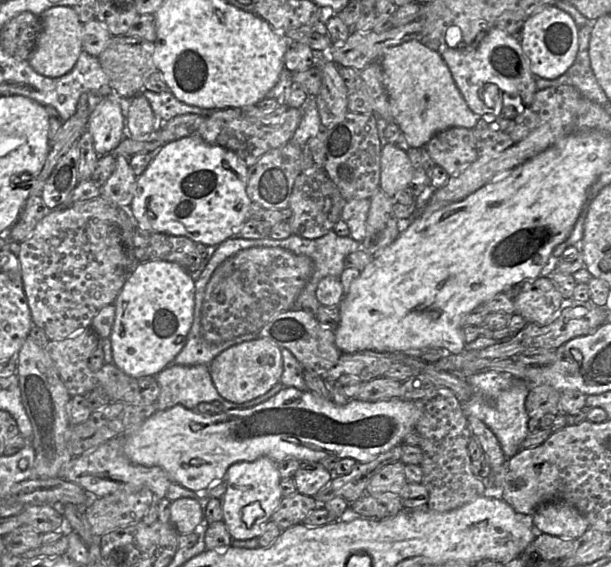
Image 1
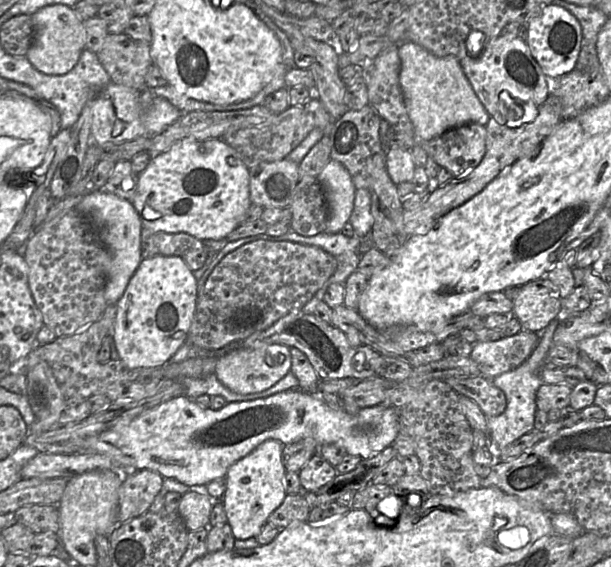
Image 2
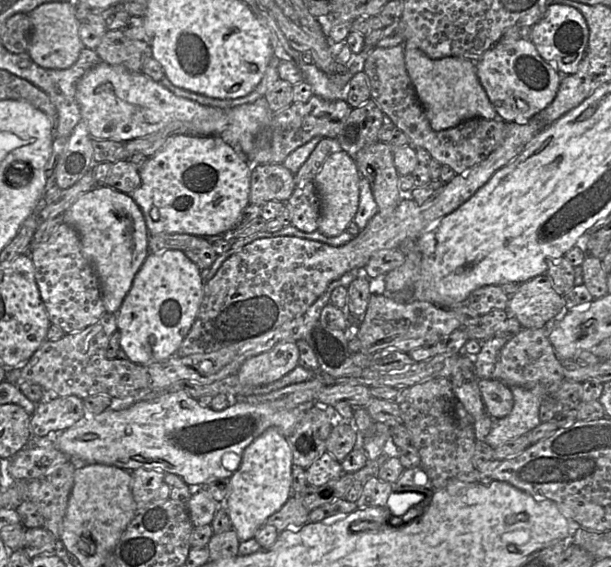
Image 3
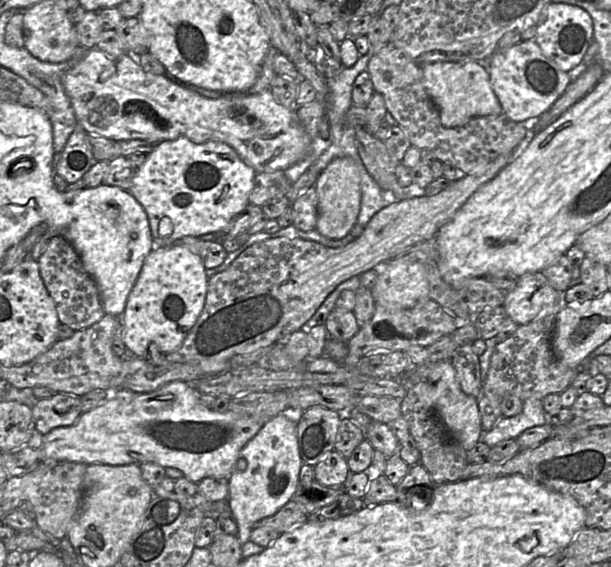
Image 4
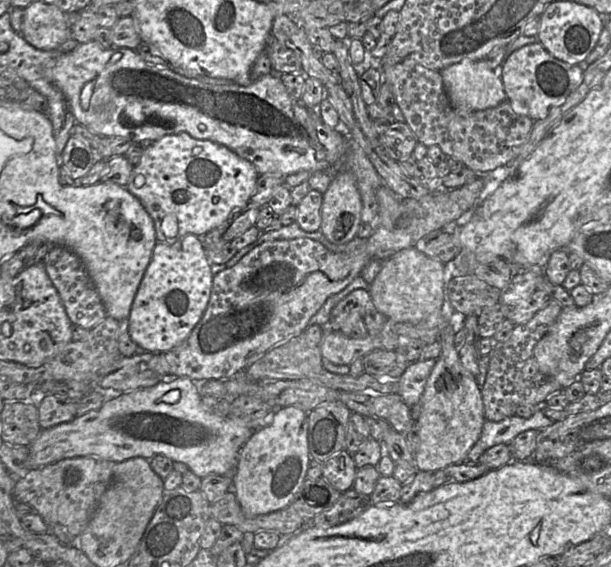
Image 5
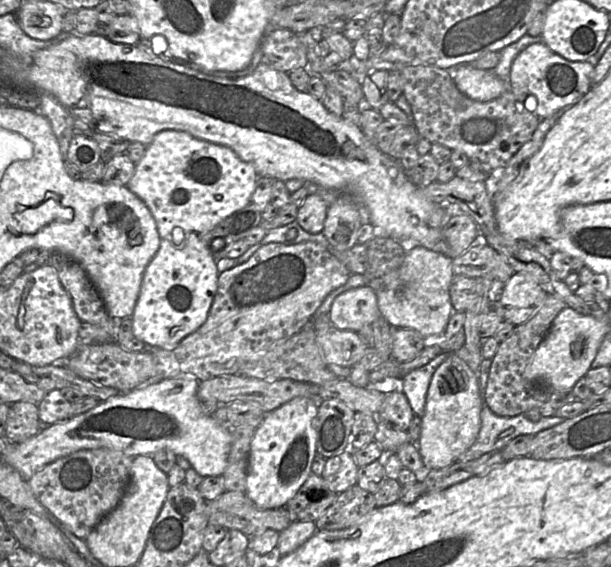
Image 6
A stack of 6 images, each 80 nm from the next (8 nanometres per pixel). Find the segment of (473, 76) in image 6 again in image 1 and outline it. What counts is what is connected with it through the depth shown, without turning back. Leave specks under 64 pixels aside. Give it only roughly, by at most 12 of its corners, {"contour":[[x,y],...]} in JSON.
{"contour":[[420,40],[379,59],[410,148],[471,111],[439,52]]}

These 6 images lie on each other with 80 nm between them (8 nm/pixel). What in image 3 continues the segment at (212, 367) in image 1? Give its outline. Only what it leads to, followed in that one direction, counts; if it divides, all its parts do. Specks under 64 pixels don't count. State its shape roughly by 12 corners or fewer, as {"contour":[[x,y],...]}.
{"contour":[[296,342],[247,359],[237,377],[267,385],[299,365]]}

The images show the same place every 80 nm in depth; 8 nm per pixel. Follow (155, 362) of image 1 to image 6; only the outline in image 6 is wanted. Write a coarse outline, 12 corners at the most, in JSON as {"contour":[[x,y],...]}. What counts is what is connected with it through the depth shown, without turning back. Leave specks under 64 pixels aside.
{"contour":[[195,232],[160,239],[130,316],[173,349],[201,326],[216,262]]}

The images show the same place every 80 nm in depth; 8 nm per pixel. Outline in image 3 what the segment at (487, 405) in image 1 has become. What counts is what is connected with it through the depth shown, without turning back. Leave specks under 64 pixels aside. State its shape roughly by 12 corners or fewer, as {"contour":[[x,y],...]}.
{"contour":[[543,385],[512,386],[511,412],[493,420],[484,440],[494,449],[541,423]]}

